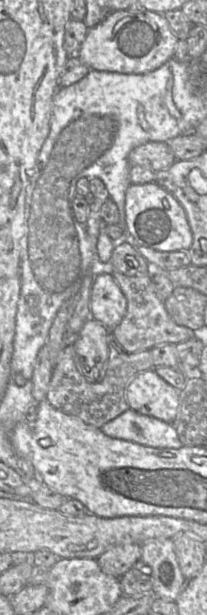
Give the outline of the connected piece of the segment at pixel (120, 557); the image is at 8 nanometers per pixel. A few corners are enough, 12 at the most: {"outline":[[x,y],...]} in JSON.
{"outline":[[141,543],[111,547],[96,560],[120,579],[141,558]]}

